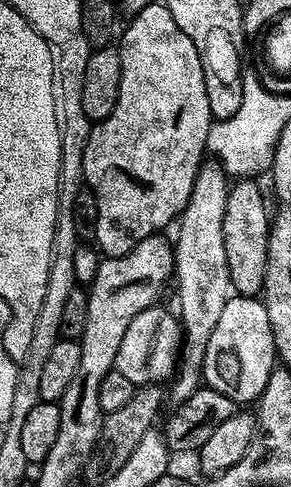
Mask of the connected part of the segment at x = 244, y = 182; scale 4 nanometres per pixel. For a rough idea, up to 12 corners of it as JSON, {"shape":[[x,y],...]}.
{"shape":[[255,179],[229,187],[222,242],[232,287],[264,291],[270,208]]}

